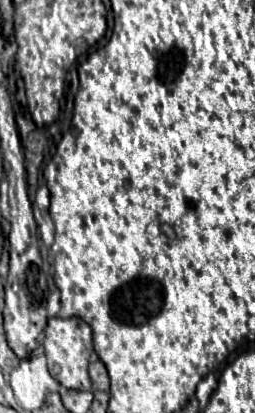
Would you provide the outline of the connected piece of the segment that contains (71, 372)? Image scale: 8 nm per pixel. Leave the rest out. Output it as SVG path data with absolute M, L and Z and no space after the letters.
M51 317L45 327L43 349L45 349L51 377L55 377L65 389L81 389L81 391L91 389L91 379L87 373L87 367L89 367L89 357L93 353L93 339L91 339L91 327L83 319Z

